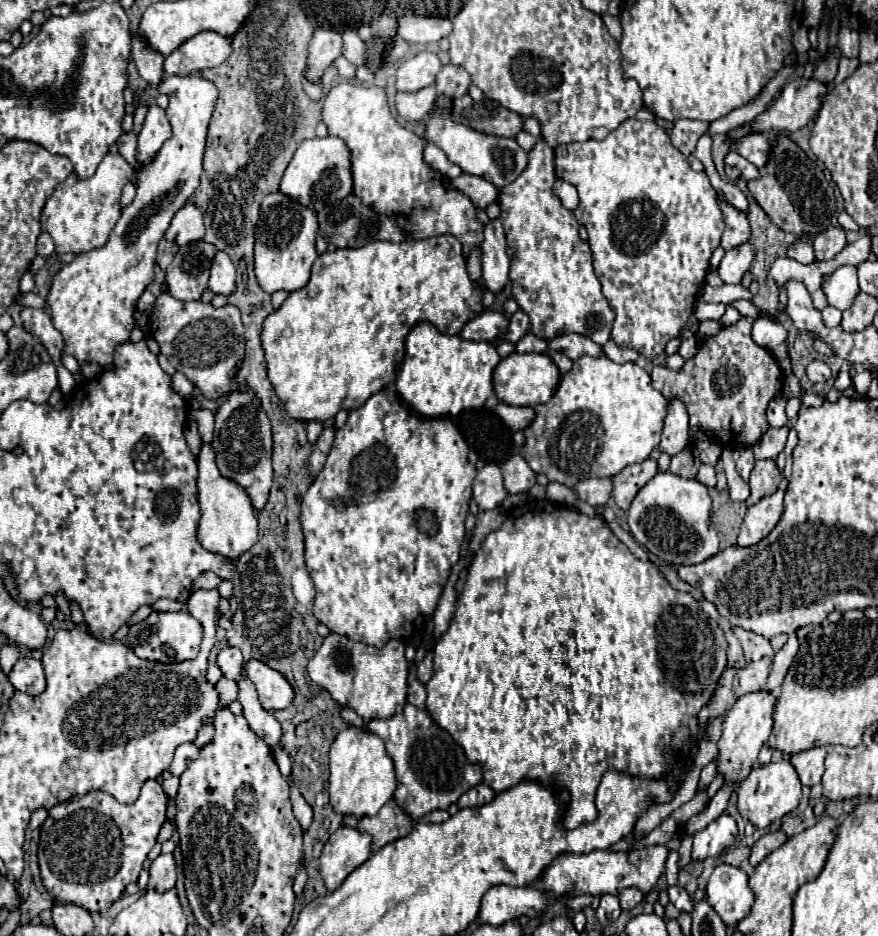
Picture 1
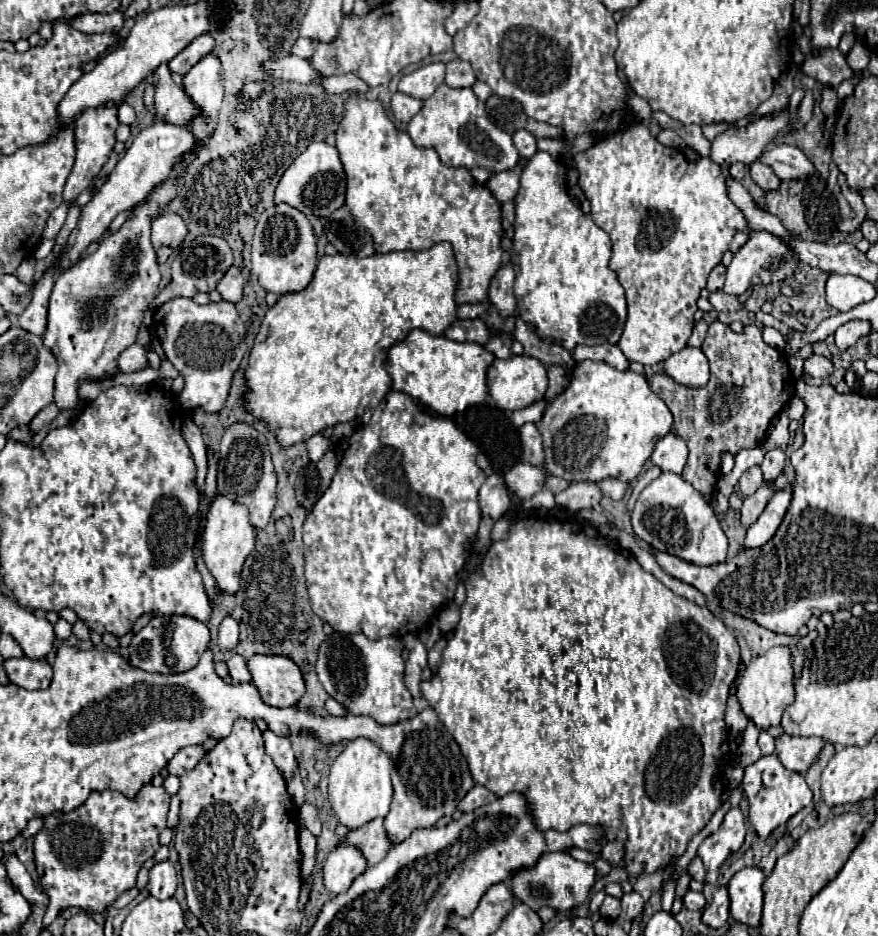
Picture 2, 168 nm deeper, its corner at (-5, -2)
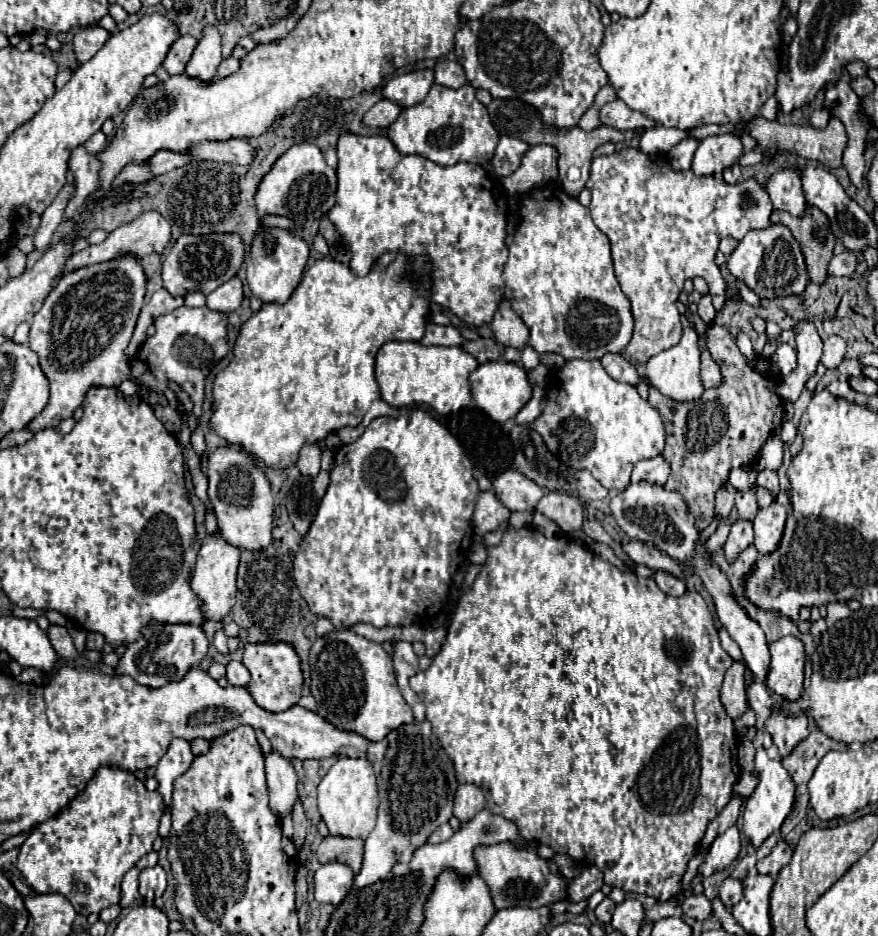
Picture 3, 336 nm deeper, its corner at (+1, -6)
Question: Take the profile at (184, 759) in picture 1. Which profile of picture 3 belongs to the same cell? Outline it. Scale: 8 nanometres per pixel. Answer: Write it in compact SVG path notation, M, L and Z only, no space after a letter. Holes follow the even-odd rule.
M174 738L166 754L156 764L154 778L158 780L158 794L164 798L164 812L168 812L172 802L172 782L182 776L194 760L190 744L184 738Z

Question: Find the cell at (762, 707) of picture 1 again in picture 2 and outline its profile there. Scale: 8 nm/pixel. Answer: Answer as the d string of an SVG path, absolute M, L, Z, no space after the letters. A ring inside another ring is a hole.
M770 648L762 656L754 658L742 674L736 696L746 718L754 722L754 726L760 732L768 732L772 726L780 724L786 706L794 702L794 676L792 676L792 660L788 648Z

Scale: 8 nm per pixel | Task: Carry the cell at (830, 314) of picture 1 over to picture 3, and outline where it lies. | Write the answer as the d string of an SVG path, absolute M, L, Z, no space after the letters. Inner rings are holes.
M780 344L774 356L770 358L770 362L772 362L772 370L778 376L788 376L796 368L796 350L790 348L788 344Z

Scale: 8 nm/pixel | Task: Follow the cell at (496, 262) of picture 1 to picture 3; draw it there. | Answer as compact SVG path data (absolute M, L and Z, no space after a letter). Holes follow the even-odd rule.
M506 300L500 304L500 310L494 314L492 332L500 344L518 350L522 350L528 344L528 334L530 334L528 326L520 320L520 316L512 310L512 306Z

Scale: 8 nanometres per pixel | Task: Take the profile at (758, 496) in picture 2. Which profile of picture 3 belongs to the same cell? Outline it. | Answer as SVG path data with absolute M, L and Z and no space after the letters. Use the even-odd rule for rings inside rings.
M738 520L738 522L734 522L732 528L730 528L730 536L728 536L726 544L724 544L726 560L732 564L732 562L738 558L738 554L752 544L752 540L754 540L752 522L748 522L748 520Z

